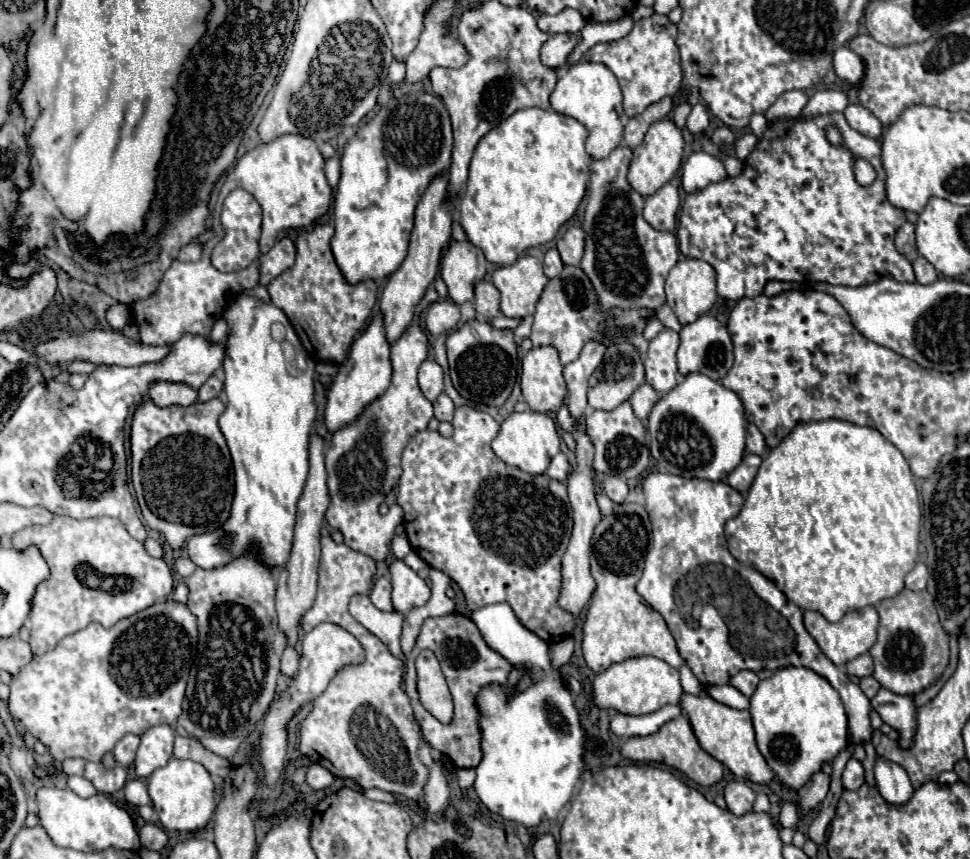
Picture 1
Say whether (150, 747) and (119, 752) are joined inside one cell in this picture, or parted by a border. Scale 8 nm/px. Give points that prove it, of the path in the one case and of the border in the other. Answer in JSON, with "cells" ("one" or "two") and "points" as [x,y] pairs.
{"cells":"two","points":[[131,770],[136,760],[136,753],[141,743],[141,736]]}

